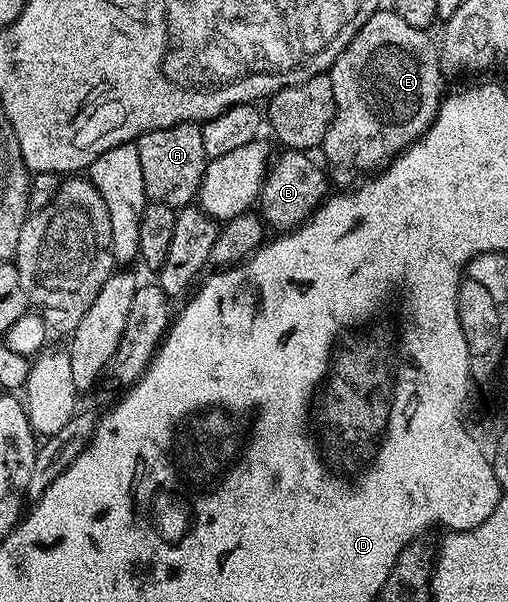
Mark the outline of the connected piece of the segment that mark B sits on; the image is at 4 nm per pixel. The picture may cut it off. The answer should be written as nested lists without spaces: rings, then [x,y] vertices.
[[[287,149],[281,153],[279,158],[277,155],[271,161],[266,176],[262,179],[262,191],[256,195],[256,206],[267,227],[275,226],[275,231],[289,232],[302,225],[326,201],[332,186],[327,171],[322,171],[310,159],[309,153]]]

